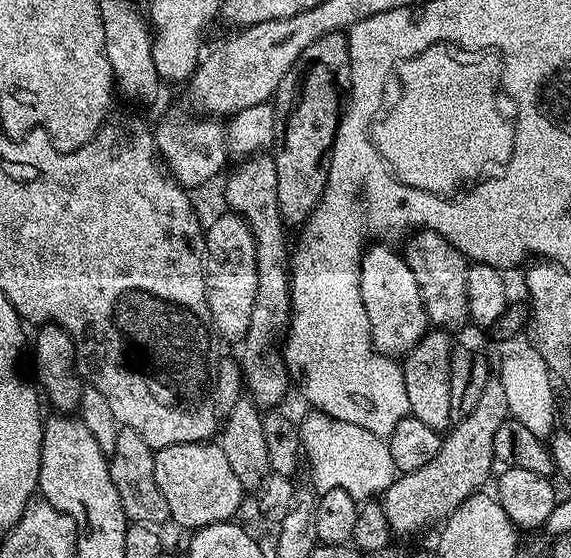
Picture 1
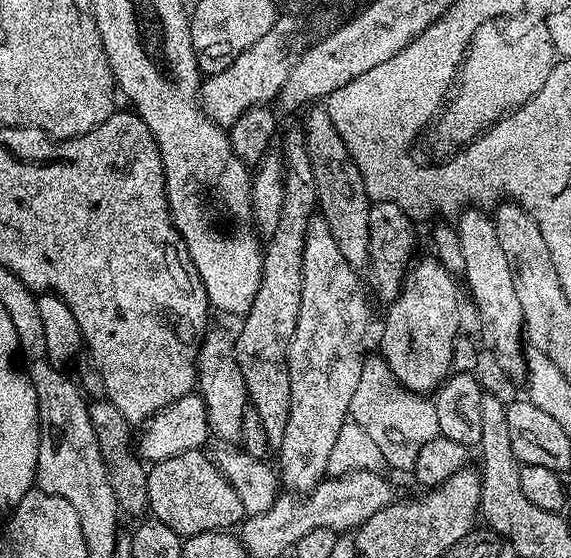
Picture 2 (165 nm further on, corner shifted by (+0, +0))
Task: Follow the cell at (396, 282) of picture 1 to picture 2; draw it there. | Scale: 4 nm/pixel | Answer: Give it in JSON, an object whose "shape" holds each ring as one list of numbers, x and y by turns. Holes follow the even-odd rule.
{"shape":[[309,107,303,116,302,131,304,141,308,144,310,170,314,170,319,215,323,216,326,226,330,226,330,234,334,234,334,242,338,242,338,250,342,250,342,258,346,258,346,262,350,262,352,268,363,269,368,263,370,207,364,179,354,158,346,150,346,142,342,142,338,130,334,130,332,115,328,113,327,107]]}

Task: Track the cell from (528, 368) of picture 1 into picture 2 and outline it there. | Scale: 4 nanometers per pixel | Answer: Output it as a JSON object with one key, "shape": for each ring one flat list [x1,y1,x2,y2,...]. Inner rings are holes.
{"shape":[[479,206,465,208,454,224,458,242,465,260,463,283,468,283,476,316,480,319,478,340,492,351,496,364,508,376,523,377,526,372,526,333,522,302,518,302,518,290,514,290,514,274,510,262,506,262,506,250,498,243,496,221]]}

